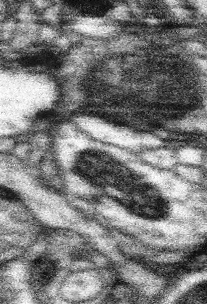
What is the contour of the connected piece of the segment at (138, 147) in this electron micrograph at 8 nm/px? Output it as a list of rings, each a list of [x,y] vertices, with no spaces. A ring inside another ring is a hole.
[[[79,111],[73,115],[71,119],[83,133],[91,135],[93,139],[101,141],[101,143],[107,143],[107,145],[115,145],[115,147],[121,147],[121,149],[129,149],[133,153],[143,153],[143,151],[149,151],[149,149],[159,149],[163,147],[165,143],[153,135],[151,131],[135,131],[133,127],[127,127],[127,125],[113,125],[111,121],[107,119],[101,119],[93,113],[85,113],[85,111]]]

